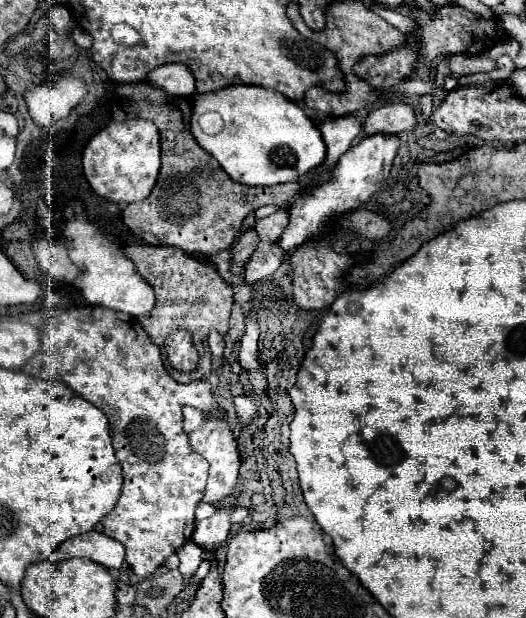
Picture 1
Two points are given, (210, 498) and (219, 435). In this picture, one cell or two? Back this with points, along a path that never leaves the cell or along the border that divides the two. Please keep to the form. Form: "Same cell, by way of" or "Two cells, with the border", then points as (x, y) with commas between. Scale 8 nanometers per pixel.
Same cell, by way of (227, 488)

